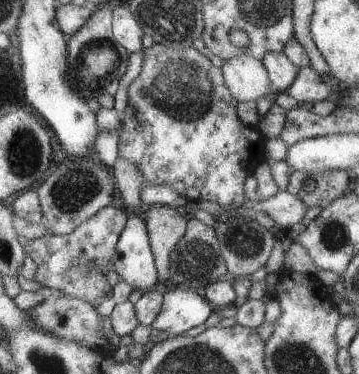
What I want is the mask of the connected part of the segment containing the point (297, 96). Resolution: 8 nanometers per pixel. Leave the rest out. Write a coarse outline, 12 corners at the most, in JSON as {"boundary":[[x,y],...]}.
{"boundary":[[299,67],[284,93],[299,105],[326,99],[338,83],[325,84],[310,67]]}

